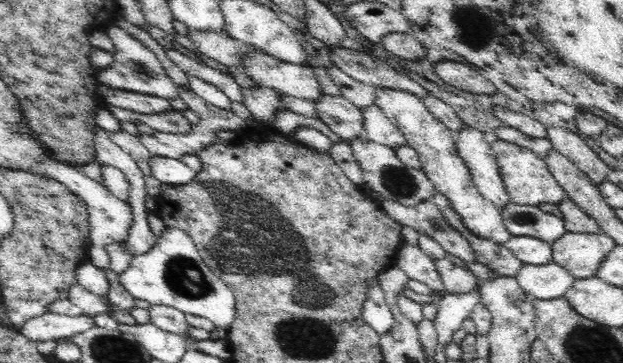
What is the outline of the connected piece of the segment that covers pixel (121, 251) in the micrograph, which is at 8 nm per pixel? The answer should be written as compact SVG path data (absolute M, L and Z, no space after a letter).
M174 227L165 229L161 239L158 239L148 252L140 255L132 254L127 250L125 247L126 241L127 238L124 238L122 242L112 242L112 244L105 246L105 249L110 259L109 267L120 274L121 285L134 298L146 300L151 305L160 304L172 307L184 314L204 317L212 322L214 328L228 332L236 316L235 294L230 286L212 273L203 258L198 254L194 241L184 231Z

